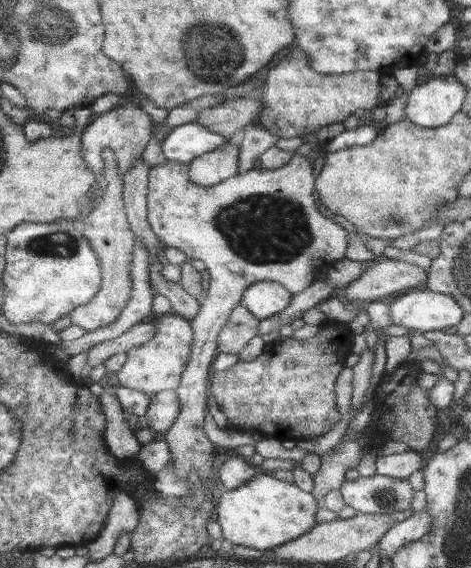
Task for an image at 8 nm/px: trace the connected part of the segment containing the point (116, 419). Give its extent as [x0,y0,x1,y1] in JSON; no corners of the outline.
[99,389,141,459]

